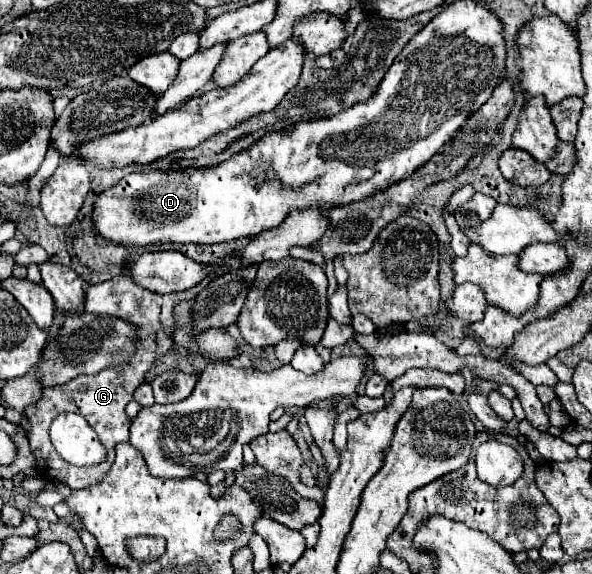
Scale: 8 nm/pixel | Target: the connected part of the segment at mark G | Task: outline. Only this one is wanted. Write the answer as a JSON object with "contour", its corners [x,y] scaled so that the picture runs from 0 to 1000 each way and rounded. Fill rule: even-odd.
{"contour":[[[209,477],[193,481],[182,491],[149,498],[142,544],[145,547],[182,547],[182,551],[196,551],[196,554],[206,554],[206,557],[220,561],[230,575],[230,585],[226,585],[230,610],[216,631],[209,631],[209,634],[196,634],[196,638],[179,641],[179,645],[172,645],[159,655],[122,659],[115,669],[101,669],[95,676],[78,676],[74,690],[61,704],[54,704],[41,714],[41,725],[51,735],[51,749],[47,749],[51,780],[61,794],[61,815],[64,815],[68,829],[88,833],[88,836],[98,836],[98,840],[111,840],[122,854],[149,850],[149,847],[176,836],[176,829],[182,826],[182,819],[189,812],[189,801],[196,794],[196,787],[193,787],[196,774],[216,767],[220,728],[213,725],[213,704],[223,697],[226,679],[243,666],[247,648],[258,639],[264,627],[264,582],[270,575],[274,526],[277,526],[277,519],[270,512],[250,509],[250,505],[223,495],[223,484],[209,481]],[[101,718],[128,718],[128,721],[139,721],[149,732],[149,739],[162,749],[169,770],[182,784],[179,805],[172,805],[166,812],[132,815],[132,812],[122,812],[122,808],[108,805],[95,791],[91,777],[81,767],[81,742],[84,742],[88,728],[98,725]]]}

